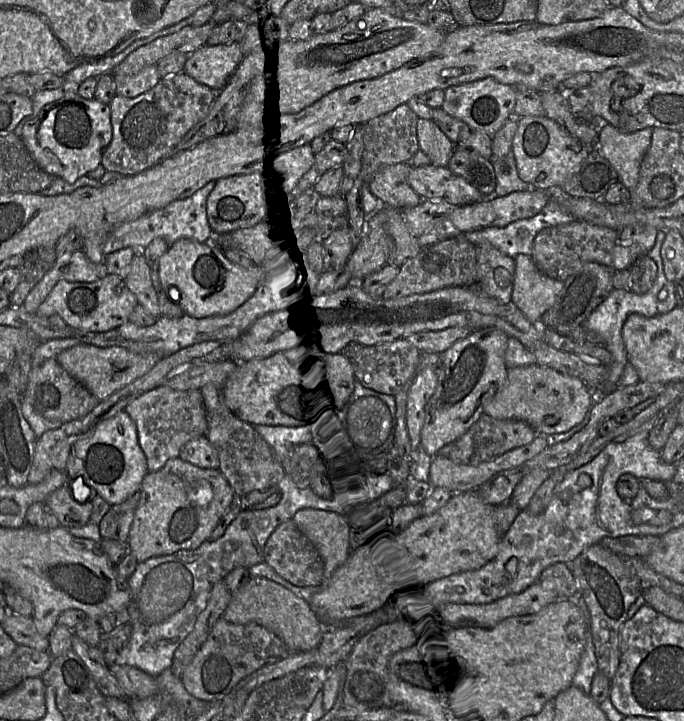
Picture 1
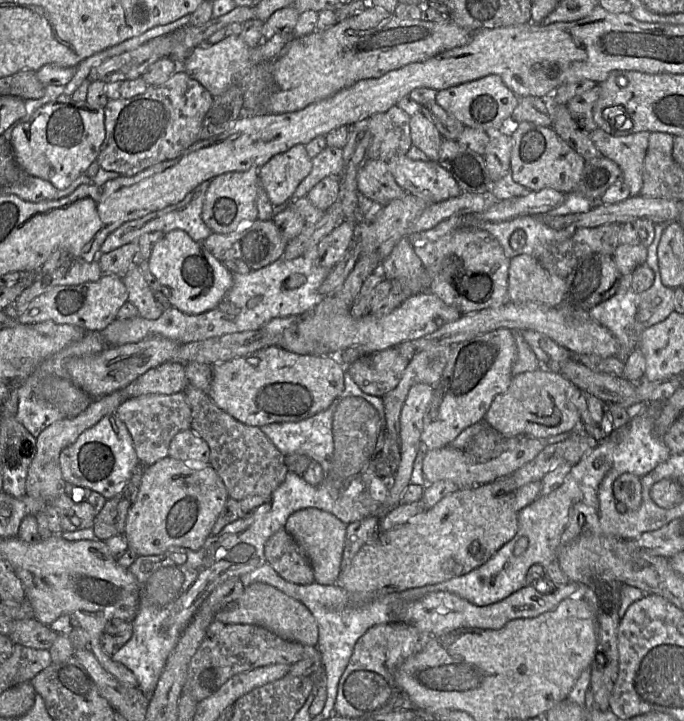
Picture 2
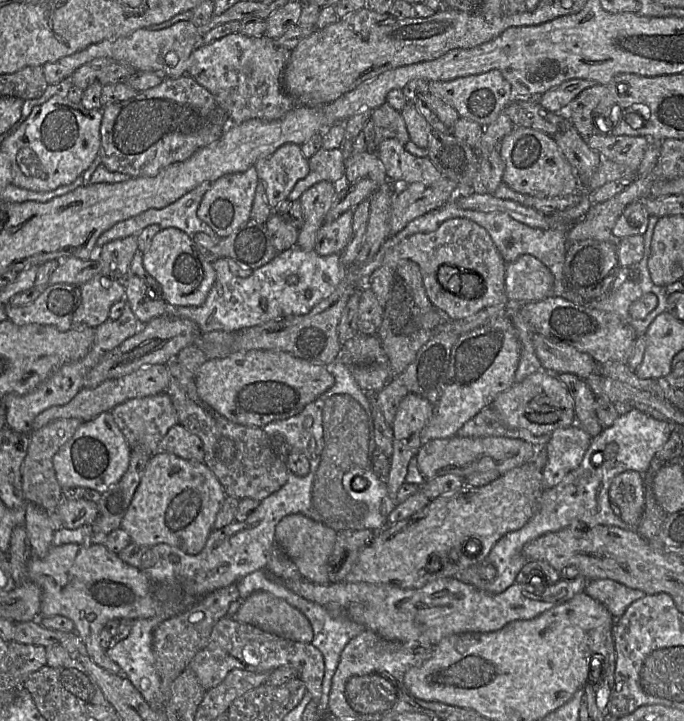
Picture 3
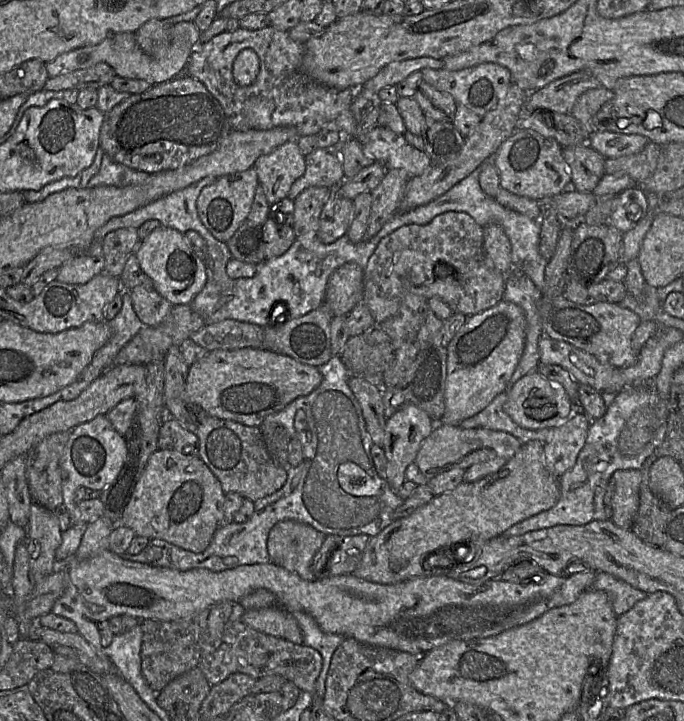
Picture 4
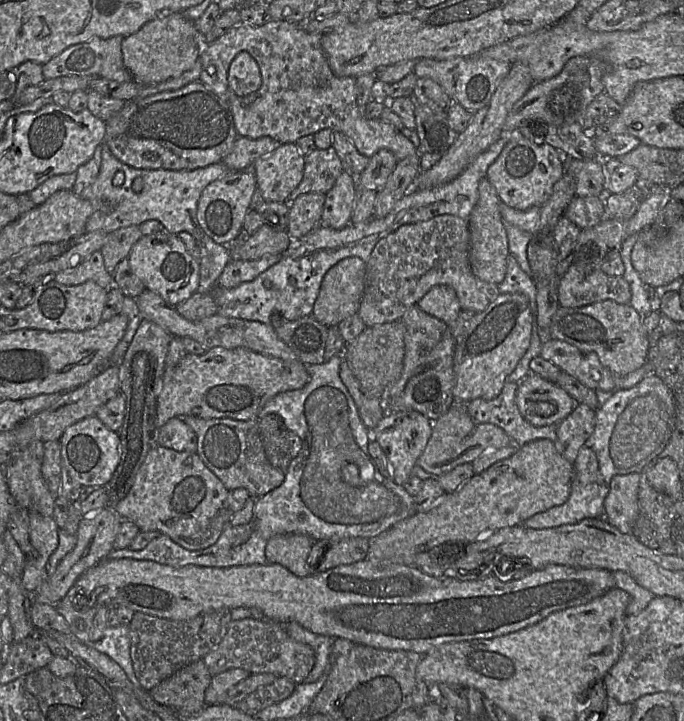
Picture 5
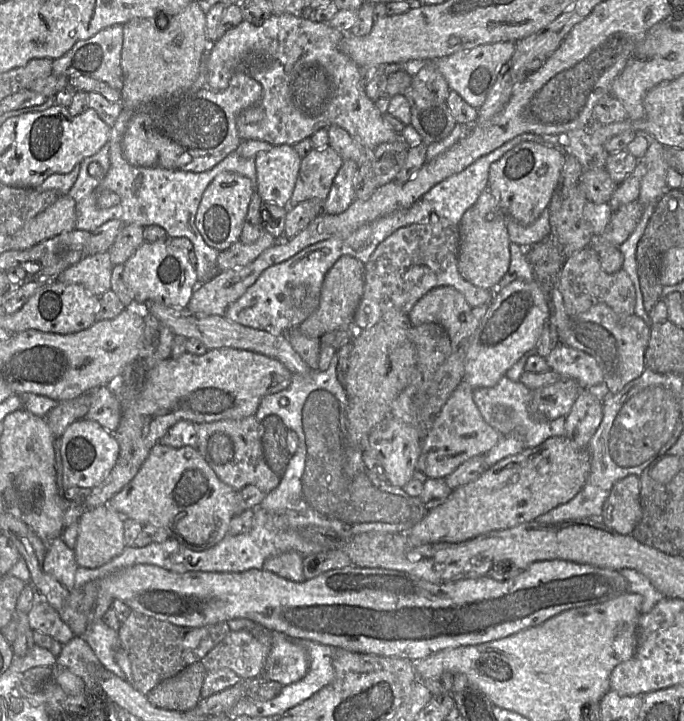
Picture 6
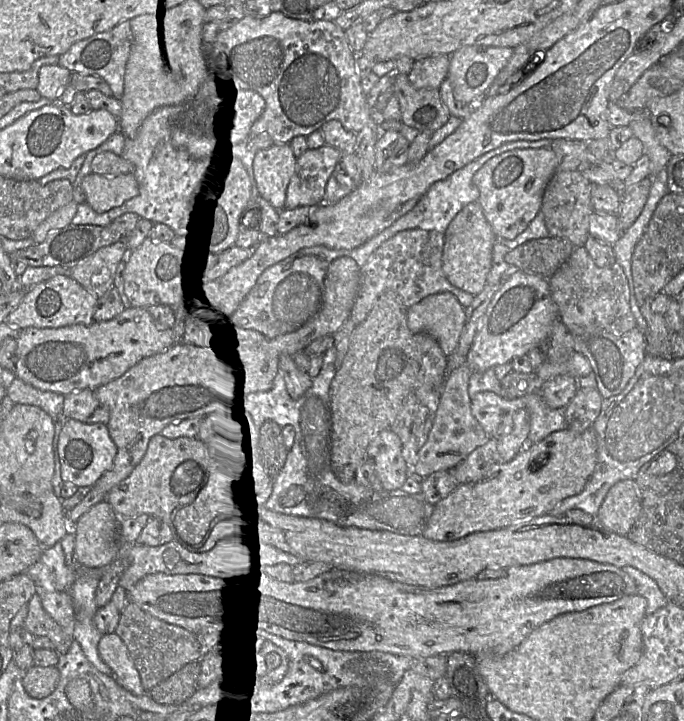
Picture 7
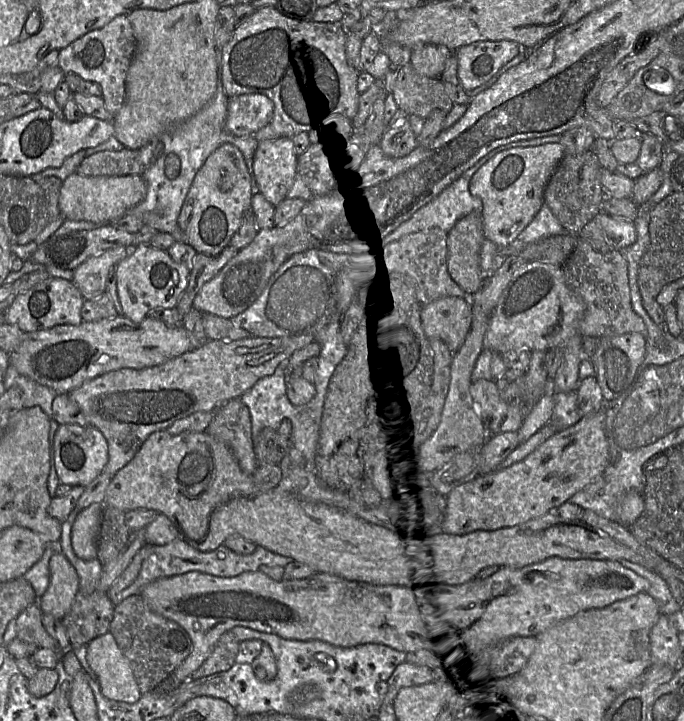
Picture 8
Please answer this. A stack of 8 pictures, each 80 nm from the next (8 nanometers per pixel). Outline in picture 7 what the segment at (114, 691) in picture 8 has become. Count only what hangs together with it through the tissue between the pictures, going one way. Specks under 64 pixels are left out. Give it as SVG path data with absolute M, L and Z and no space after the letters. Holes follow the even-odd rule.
M115 632L101 637L98 652L102 661L111 669L115 681L122 688L135 696L141 696L146 692L126 645Z

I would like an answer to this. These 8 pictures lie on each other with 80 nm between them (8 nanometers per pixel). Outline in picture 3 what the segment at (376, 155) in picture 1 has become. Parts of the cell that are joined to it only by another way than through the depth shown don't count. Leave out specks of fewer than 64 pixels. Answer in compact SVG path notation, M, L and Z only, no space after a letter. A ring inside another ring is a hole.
M388 103L372 110L370 120L373 122L375 137L372 150L375 152L377 146L386 139L396 139L402 145L410 140L405 121L401 113Z

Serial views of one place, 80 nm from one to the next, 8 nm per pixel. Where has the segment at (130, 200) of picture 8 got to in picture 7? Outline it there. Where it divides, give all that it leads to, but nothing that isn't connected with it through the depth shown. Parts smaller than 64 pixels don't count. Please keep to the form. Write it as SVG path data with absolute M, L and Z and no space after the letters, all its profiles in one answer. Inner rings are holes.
M88 174L80 184L85 202L97 213L121 206L139 193L136 177L132 174Z

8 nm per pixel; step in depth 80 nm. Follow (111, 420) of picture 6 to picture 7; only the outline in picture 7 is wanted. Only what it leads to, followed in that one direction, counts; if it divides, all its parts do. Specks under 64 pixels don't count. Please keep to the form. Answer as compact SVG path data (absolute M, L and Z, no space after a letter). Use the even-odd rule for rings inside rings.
M84 389L68 394L64 398L62 417L82 423L103 423L109 421L109 411L97 399L94 389Z

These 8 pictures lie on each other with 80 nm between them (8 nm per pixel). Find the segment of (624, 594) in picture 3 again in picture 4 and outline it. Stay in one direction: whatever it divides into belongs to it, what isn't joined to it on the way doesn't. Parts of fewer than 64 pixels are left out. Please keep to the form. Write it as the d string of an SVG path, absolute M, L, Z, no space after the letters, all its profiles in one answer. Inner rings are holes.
M604 572L596 573L590 589L600 590L607 594L617 617L628 612L637 602L645 599L648 595L611 574Z

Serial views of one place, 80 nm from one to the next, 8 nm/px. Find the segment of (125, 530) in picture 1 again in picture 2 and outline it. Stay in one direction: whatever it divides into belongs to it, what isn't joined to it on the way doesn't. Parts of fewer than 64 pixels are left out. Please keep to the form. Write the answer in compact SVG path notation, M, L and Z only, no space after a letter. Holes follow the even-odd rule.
M139 463L123 490L115 497L107 499L98 512L92 526L96 539L104 541L124 534L127 515L136 501L145 467Z

